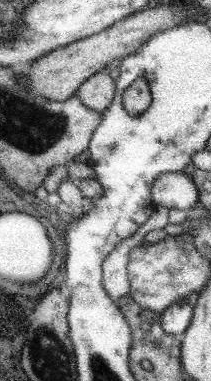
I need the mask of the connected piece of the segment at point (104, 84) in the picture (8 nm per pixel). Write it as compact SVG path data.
M96 72L78 86L74 94L80 102L90 110L103 114L112 102L115 91L115 81L108 76L108 72Z

